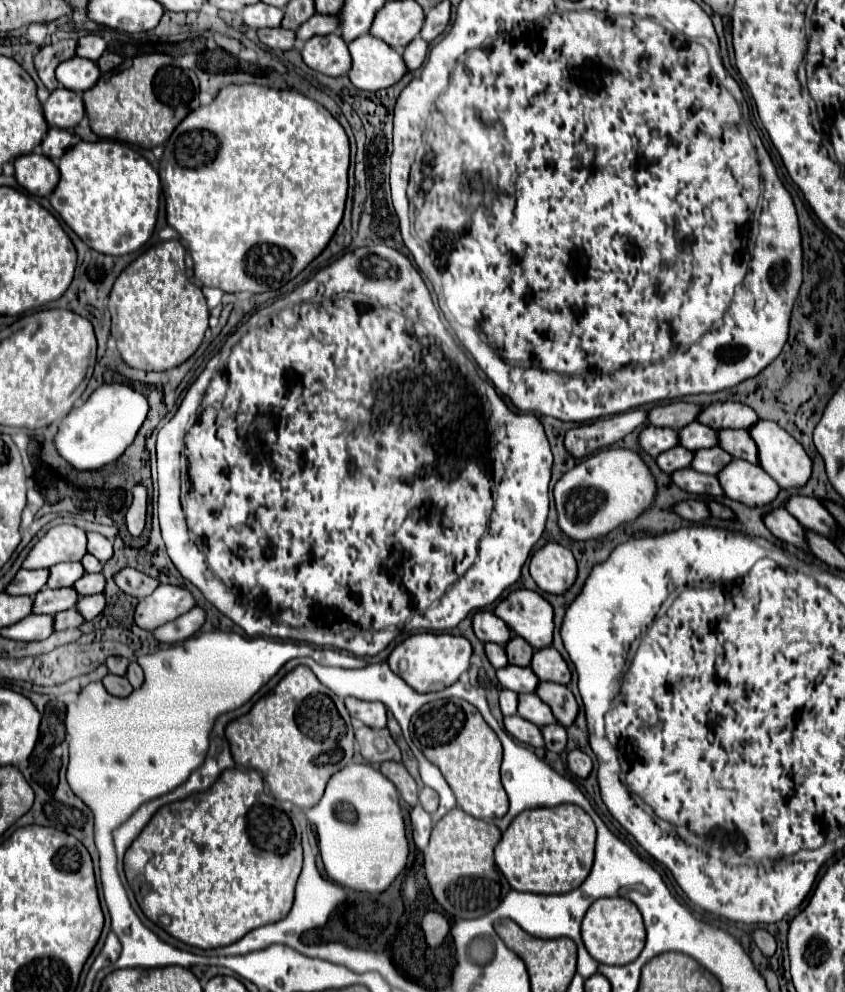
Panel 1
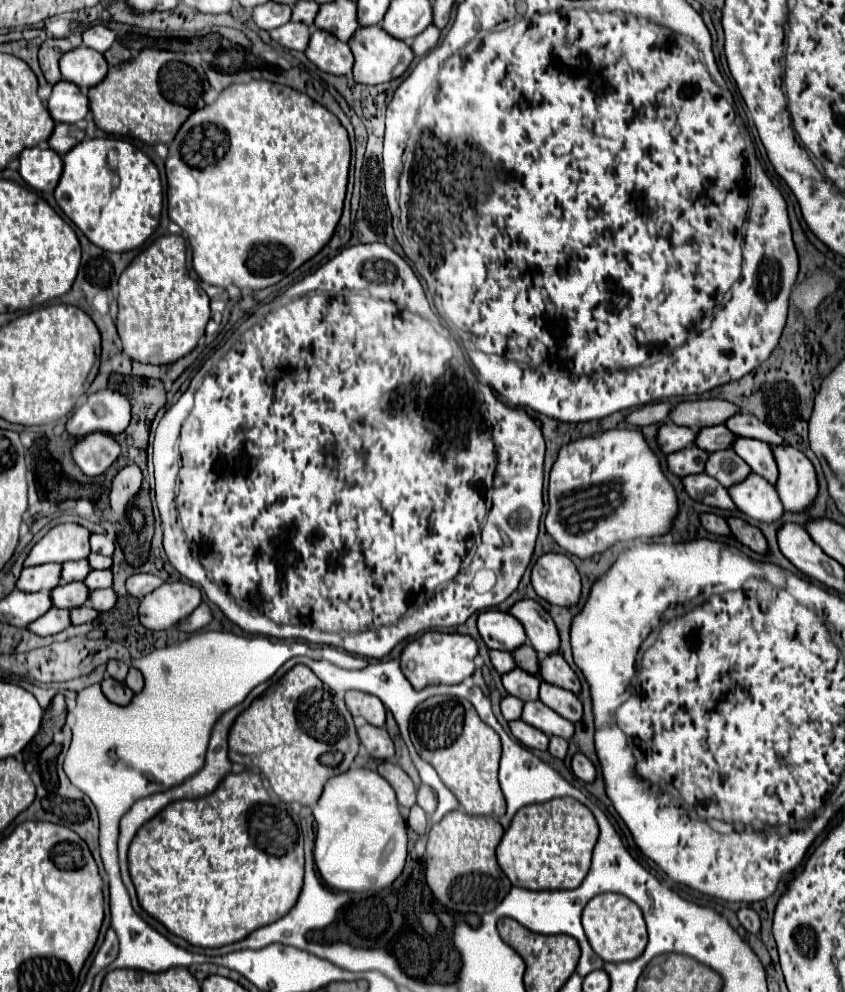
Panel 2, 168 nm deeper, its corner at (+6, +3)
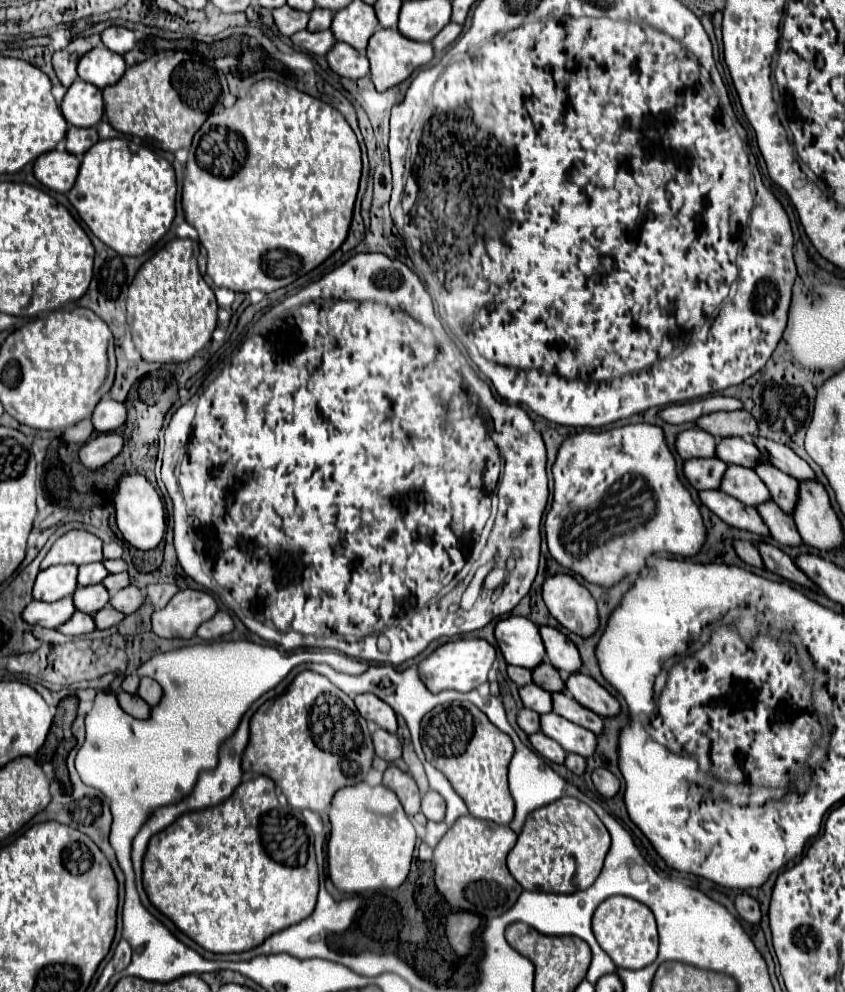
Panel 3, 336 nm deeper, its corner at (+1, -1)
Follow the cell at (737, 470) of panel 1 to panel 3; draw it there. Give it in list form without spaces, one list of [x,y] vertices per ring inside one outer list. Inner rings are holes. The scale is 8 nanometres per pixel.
[[[765,502],[757,510],[759,510],[761,518],[765,520],[765,524],[769,526],[771,536],[779,544],[783,544],[783,546],[801,546],[803,544],[793,518],[789,514],[785,514],[783,510],[779,510],[779,506],[775,506],[775,502]]]

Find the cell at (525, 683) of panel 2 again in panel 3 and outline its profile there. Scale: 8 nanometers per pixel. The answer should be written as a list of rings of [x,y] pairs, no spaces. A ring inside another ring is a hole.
[[[529,684],[529,686],[519,688],[519,694],[521,694],[521,700],[523,700],[523,706],[525,706],[525,708],[535,710],[537,714],[553,712],[551,694],[545,692],[545,690],[541,690],[537,684]]]

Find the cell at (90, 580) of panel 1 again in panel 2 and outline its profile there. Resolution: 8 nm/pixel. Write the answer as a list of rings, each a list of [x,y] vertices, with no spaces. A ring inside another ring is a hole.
[[[92,570],[88,574],[88,578],[84,578],[84,584],[88,586],[88,590],[110,588],[112,586],[112,572],[110,570]]]

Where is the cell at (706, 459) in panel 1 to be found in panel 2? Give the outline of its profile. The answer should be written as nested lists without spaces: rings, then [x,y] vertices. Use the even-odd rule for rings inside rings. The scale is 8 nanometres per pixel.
[[[720,450],[712,452],[706,462],[706,472],[716,478],[724,488],[744,480],[750,474],[750,466],[734,452],[734,450]]]

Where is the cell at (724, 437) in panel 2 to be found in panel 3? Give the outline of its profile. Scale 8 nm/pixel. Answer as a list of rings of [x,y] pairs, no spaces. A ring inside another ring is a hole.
[[[723,438],[717,446],[717,458],[721,458],[725,464],[737,464],[745,468],[755,468],[767,462],[757,446],[745,442],[743,438]]]

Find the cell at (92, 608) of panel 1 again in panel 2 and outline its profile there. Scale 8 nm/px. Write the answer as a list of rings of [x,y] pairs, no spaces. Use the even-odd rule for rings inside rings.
[[[112,588],[106,590],[92,590],[88,596],[88,604],[98,610],[98,612],[106,612],[116,604],[116,594]]]

